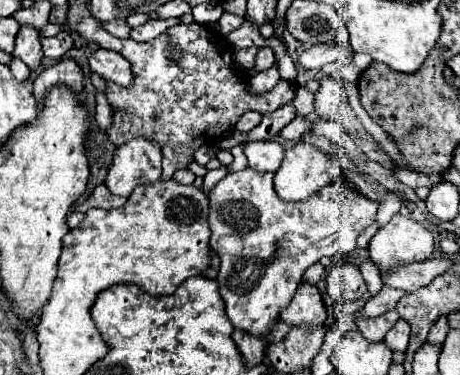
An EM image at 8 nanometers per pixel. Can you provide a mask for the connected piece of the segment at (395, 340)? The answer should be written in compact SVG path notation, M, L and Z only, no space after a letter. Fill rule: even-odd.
M399 319L393 329L385 335L385 345L389 345L391 351L401 351L405 353L409 343L409 323L405 319Z

